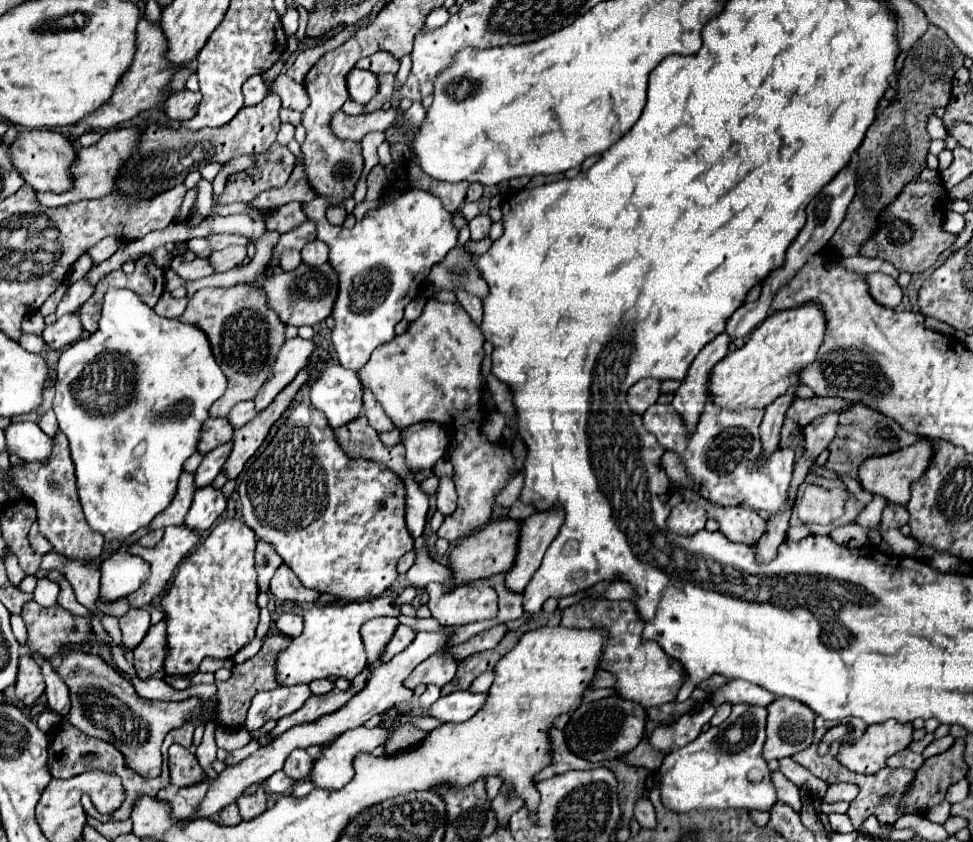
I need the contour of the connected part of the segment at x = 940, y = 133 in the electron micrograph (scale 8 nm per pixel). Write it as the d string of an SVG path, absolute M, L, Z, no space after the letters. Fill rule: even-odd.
M935 115L929 117L929 123L927 123L927 131L931 135L931 139L945 139L947 137L947 129L943 125L943 121Z

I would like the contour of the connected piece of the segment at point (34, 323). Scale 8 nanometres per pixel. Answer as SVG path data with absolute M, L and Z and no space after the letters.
M33 311L23 319L23 331L25 333L41 333L43 327L45 327L45 323L43 323L43 317L39 311Z

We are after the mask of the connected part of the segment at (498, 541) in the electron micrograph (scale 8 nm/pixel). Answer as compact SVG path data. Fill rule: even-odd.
M499 519L499 521L487 523L479 533L473 533L467 539L463 539L449 555L449 565L455 571L455 583L449 583L449 587L485 579L495 573L507 573L513 567L517 557L519 531L521 531L519 519Z

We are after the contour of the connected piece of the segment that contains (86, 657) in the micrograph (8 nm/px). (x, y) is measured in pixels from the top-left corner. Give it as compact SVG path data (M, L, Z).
M61 647L57 675L65 681L71 693L69 721L87 735L113 743L127 759L127 763L143 777L157 777L161 773L161 743L163 737L183 725L183 721L195 717L201 719L203 703L197 697L185 701L149 701L143 699L129 679L107 665L99 655L73 651Z

